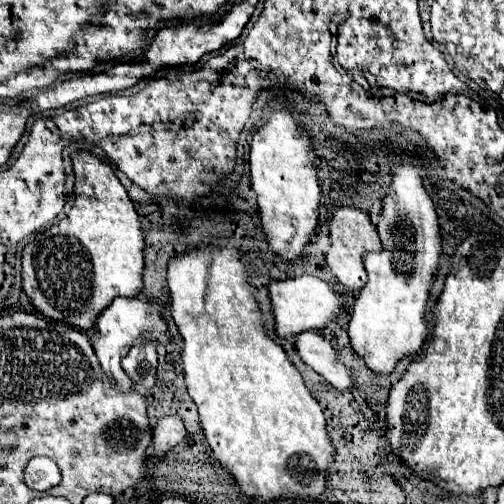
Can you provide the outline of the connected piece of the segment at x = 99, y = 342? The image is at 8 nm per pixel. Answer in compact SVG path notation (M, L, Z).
M116 297L112 301L112 305L106 307L98 315L96 329L88 331L88 337L92 341L92 347L98 355L98 359L100 359L102 369L106 371L110 381L116 385L116 389L122 389L122 391L126 391L130 387L130 377L120 367L120 359L130 351L130 347L134 347L138 343L144 343L144 341L158 341L158 343L170 341L170 333L168 333L166 321L162 319L158 303L148 301L146 297L132 297L132 299Z

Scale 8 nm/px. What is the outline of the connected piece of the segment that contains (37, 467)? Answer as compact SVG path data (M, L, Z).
M34 457L24 469L24 481L34 491L48 491L60 483L58 465L48 457Z

